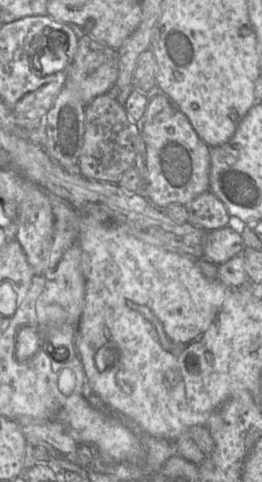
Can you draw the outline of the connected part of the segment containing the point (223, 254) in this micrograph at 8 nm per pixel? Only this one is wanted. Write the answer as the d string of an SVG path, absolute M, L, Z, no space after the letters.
M226 226L207 232L202 259L221 265L232 257L240 255L244 248L241 234Z

